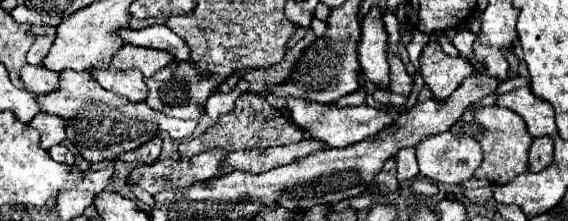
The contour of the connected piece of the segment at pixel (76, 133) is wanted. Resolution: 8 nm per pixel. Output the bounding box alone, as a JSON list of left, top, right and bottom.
[36,71,196,163]

